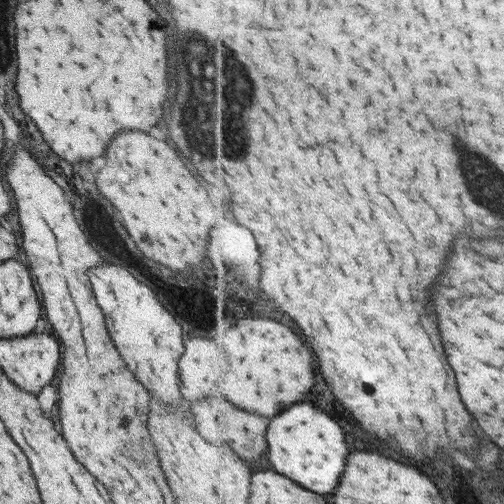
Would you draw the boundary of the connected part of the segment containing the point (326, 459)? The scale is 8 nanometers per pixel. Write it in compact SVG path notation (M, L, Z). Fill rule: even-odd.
M294 404L286 412L274 418L270 428L270 458L278 472L292 476L292 480L312 488L320 494L332 494L342 482L342 476L348 466L350 446L346 442L344 428L316 404Z

